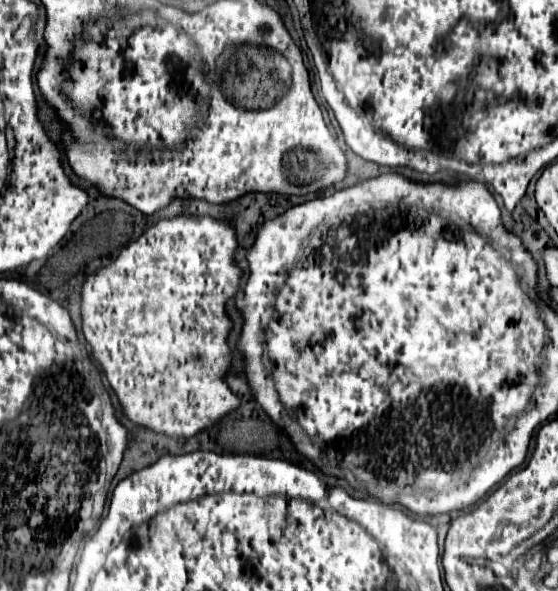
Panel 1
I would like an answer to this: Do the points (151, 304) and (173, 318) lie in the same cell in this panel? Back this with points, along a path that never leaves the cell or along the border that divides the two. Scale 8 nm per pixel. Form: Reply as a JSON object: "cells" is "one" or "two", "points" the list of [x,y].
{"cells":"one","points":[[169,302]]}

